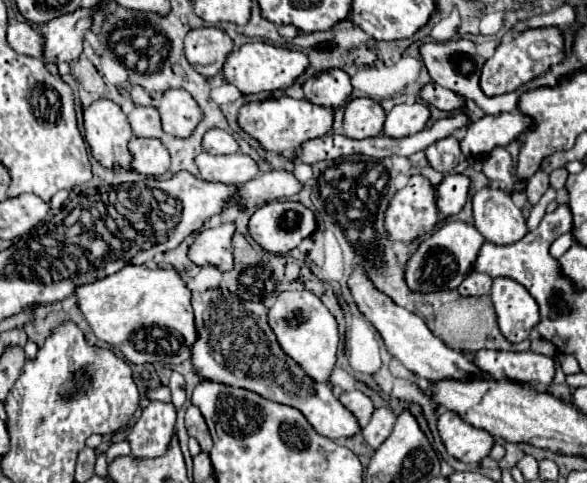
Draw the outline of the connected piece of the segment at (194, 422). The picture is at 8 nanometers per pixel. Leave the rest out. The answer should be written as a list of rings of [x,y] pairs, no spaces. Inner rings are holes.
[[[195,405],[187,407],[185,427],[187,427],[189,437],[195,437],[195,439],[199,441],[201,451],[203,451],[203,453],[209,453],[209,451],[211,451],[211,445],[213,445],[213,443],[211,443],[211,435],[209,435],[209,431],[207,431],[207,425],[205,425],[205,419],[203,419],[201,411],[199,411]]]

